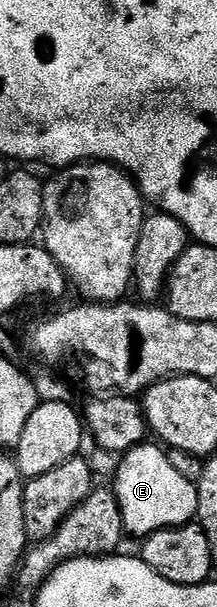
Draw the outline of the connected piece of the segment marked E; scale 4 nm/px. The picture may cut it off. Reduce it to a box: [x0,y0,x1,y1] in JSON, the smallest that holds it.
[112,443,198,539]

